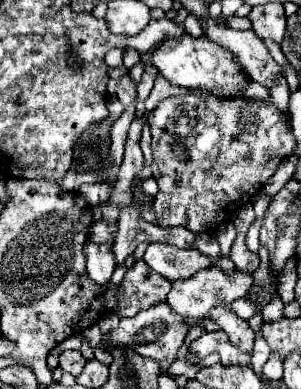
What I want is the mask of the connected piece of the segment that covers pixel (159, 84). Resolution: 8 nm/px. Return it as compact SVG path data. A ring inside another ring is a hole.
M161 74L157 76L157 80L155 80L155 86L153 86L153 90L151 90L151 94L149 94L149 98L145 100L145 110L147 110L147 114L161 102L161 100L165 100L165 98L171 98L171 96L187 96L190 94L202 95L206 93L207 90L200 89L185 89L179 86L173 86L173 84L169 84Z

